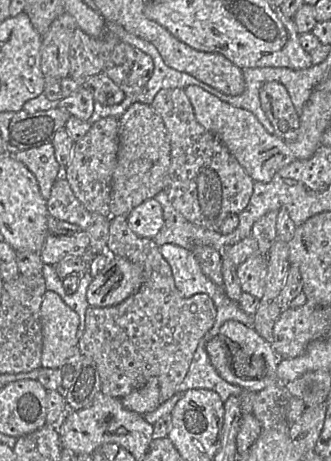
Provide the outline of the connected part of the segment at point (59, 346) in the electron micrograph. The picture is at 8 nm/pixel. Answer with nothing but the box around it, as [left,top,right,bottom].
[40,291,80,368]

